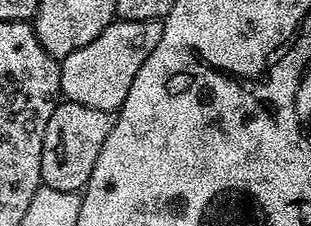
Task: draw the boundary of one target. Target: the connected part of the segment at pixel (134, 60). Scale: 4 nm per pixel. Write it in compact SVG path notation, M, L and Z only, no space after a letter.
M115 19L82 50L74 50L74 54L60 60L60 95L69 104L90 106L90 110L117 113L126 102L126 94L130 94L130 86L134 82L134 74L142 70L142 62L150 58L154 46L158 46L158 38L162 38L163 23L158 20L130 22Z

